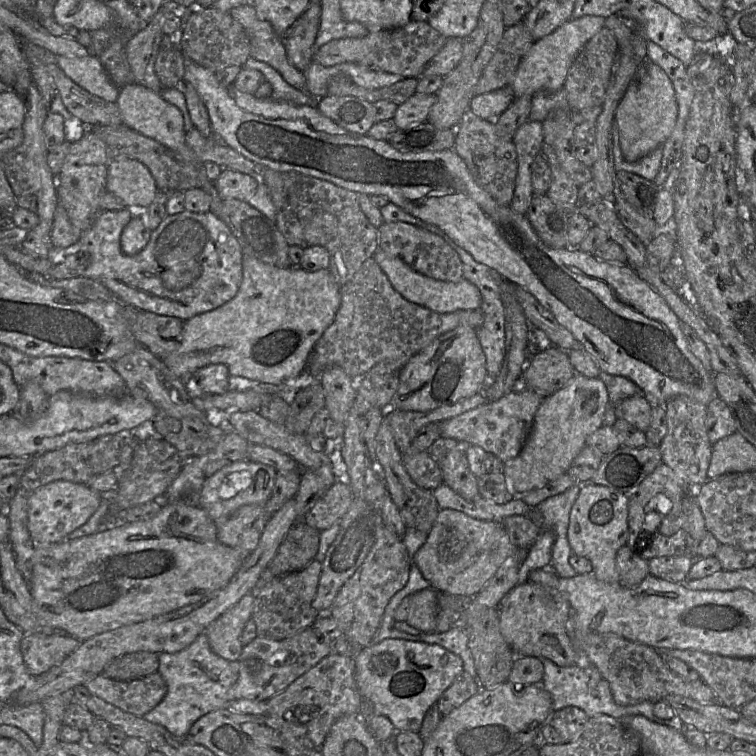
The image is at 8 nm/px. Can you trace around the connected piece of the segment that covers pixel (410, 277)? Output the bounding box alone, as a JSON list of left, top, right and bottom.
[372,249,482,313]

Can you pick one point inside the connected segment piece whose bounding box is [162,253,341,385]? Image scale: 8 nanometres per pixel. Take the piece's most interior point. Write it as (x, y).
(266, 332)

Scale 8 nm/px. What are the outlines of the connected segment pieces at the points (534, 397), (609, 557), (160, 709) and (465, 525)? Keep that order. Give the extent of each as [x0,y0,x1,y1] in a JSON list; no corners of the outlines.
[[440,385,544,463],[567,482,629,583],[143,631,239,739],[413,509,517,597]]

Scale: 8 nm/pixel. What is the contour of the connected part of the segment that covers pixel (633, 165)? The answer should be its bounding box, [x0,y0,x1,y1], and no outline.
[611,120,662,181]

